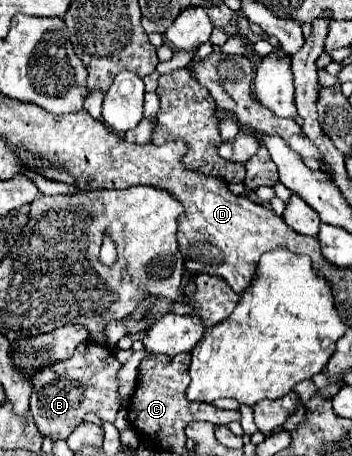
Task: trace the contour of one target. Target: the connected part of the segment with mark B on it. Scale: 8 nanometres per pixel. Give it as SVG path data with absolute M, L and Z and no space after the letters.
M82 341L70 359L54 361L38 369L32 377L32 397L30 397L30 411L38 425L38 431L42 435L50 435L52 439L66 439L84 421L88 413L96 413L102 421L114 423L120 411L120 397L118 397L118 371L120 369L122 365L116 359L114 351L108 347L96 345L94 341Z

